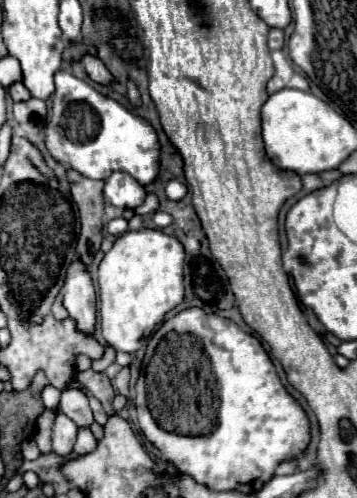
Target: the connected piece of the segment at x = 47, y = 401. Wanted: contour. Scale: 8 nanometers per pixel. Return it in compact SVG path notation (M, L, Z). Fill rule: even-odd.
M45 386L45 388L41 390L41 400L43 400L43 406L45 406L47 410L57 410L59 398L61 398L61 390L57 390L57 388L53 388L53 386Z

